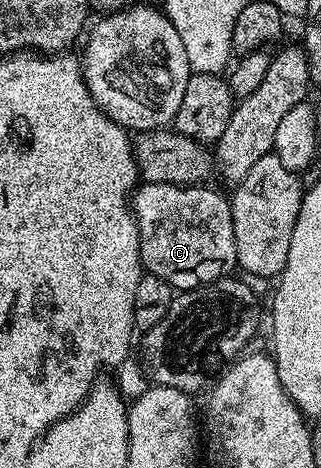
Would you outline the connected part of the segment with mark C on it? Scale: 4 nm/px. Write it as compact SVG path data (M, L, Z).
M142 181L131 199L141 241L141 265L177 292L210 286L238 269L230 199L207 187Z

